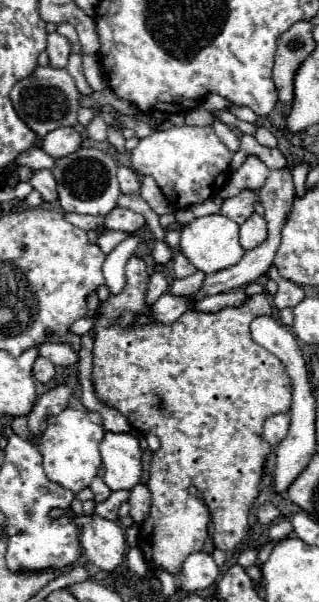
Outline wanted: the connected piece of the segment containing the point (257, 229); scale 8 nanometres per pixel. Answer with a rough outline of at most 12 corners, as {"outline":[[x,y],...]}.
{"outline":[[251,214],[241,224],[241,246],[251,250],[267,238],[267,222]]}

